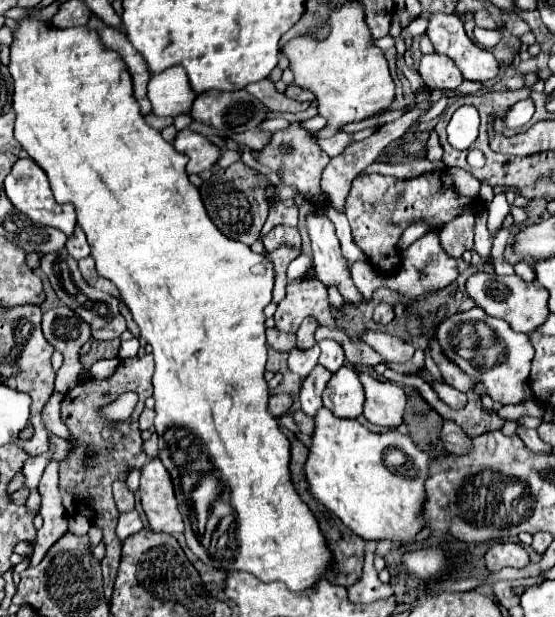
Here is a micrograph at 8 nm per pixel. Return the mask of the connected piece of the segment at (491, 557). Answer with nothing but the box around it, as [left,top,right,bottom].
[485,541,529,571]

